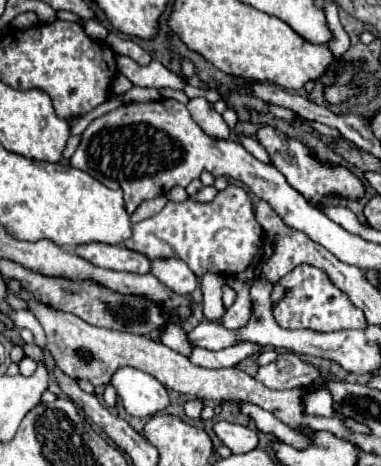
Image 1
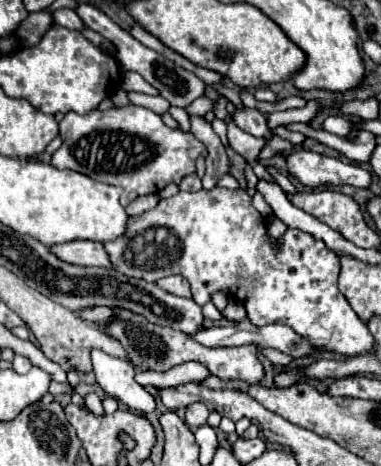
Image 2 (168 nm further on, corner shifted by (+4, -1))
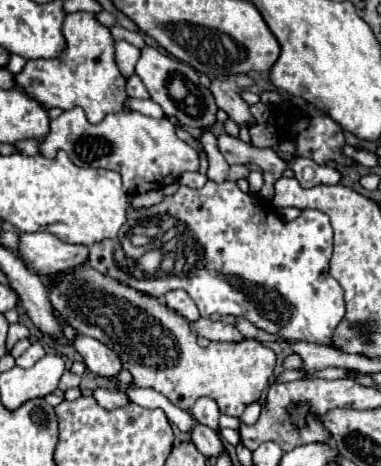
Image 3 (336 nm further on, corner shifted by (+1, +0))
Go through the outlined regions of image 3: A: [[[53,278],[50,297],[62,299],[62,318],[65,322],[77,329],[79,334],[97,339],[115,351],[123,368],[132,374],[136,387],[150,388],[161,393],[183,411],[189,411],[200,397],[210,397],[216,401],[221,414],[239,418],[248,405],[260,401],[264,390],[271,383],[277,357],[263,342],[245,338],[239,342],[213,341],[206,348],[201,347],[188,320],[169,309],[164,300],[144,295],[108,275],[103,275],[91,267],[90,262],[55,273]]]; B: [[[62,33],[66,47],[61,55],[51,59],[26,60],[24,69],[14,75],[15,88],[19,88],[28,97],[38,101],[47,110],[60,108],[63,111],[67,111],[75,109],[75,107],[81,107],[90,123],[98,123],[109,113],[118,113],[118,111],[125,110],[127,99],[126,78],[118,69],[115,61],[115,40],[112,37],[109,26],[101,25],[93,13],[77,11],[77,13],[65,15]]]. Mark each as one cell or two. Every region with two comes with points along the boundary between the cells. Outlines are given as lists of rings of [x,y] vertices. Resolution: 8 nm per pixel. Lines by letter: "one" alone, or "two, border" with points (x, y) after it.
A: one
B: one

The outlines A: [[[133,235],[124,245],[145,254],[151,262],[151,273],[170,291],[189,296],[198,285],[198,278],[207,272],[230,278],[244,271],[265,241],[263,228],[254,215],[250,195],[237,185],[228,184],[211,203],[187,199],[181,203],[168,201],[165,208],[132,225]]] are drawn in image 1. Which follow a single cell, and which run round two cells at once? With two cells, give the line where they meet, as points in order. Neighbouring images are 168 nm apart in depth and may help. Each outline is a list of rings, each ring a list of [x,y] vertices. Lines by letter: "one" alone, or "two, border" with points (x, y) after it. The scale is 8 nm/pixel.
A: two, border (152, 260), (157, 257), (175, 256), (180, 258), (198, 277)

